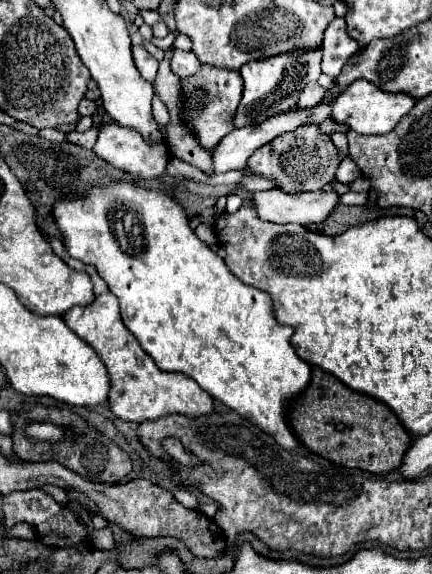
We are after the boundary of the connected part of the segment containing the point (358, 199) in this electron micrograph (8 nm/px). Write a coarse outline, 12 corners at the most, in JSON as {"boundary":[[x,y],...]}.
{"boundary":[[343,193],[339,203],[365,205],[367,193]]}

